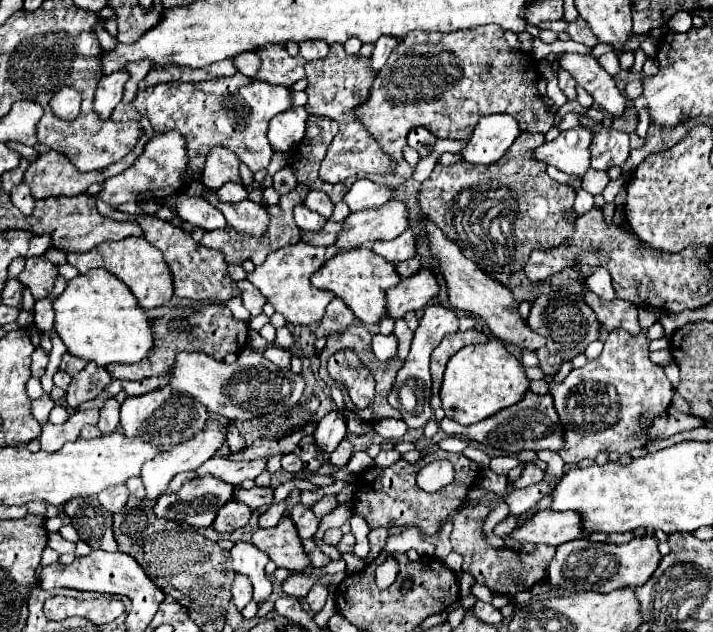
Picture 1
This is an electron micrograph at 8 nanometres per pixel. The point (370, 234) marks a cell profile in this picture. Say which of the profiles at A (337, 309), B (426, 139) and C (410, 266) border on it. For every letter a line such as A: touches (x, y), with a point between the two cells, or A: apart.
A: apart
B: apart
C: apart

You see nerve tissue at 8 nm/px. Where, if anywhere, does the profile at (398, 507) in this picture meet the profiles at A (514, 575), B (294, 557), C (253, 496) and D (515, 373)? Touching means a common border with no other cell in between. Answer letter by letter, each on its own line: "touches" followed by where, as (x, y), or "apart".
A: touches (458, 511)
B: apart
C: apart
D: apart

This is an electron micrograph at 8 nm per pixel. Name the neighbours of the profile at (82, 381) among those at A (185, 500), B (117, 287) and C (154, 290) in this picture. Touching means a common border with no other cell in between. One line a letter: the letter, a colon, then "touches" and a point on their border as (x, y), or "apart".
A: apart
B: touches (97, 363)
C: apart

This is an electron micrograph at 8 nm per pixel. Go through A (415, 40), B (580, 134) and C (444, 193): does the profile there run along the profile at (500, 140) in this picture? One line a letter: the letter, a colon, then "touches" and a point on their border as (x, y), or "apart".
A: touches (496, 113)
B: apart
C: touches (495, 160)

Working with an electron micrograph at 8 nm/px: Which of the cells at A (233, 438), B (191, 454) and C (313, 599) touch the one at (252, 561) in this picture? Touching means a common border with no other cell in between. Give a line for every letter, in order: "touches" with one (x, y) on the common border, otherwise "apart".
A: apart
B: apart
C: apart

